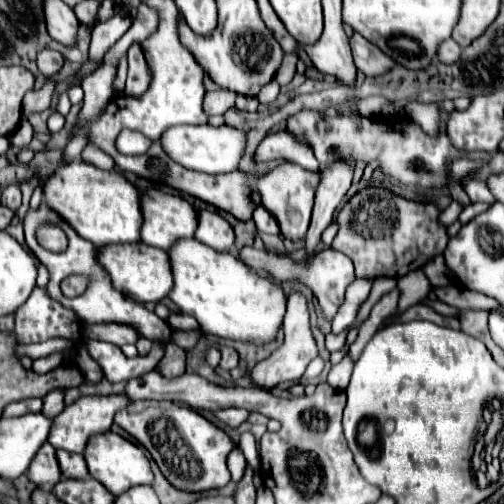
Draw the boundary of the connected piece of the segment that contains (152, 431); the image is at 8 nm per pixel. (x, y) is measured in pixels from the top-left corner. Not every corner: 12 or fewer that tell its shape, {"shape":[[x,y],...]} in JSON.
{"shape":[[176,402],[118,410],[114,422],[170,484],[228,484],[234,442]]}

